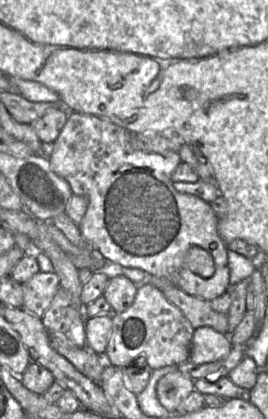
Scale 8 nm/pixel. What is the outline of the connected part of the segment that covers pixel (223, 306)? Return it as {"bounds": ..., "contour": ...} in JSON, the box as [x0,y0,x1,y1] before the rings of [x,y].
{"bounds":[162,285,230,335],"contour":[[[175,285],[162,291],[164,296],[184,314],[195,329],[211,327],[215,331],[228,335],[230,292],[212,300],[189,295]]]}

